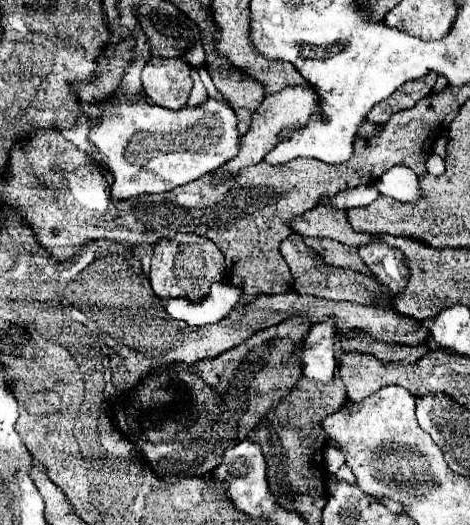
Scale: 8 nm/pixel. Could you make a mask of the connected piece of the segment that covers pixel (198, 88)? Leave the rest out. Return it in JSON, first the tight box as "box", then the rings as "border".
{"box":[187,75,209,105],"border":[[[193,75],[193,93],[189,95],[187,105],[201,105],[201,103],[205,103],[205,99],[209,99],[209,97],[207,97],[203,83],[201,83],[199,75]]]}

